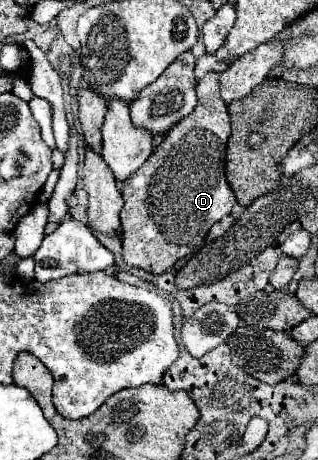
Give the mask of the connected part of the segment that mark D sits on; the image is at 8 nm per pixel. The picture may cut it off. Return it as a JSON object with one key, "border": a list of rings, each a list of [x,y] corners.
{"border":[[[218,72],[206,74],[196,92],[200,96],[194,112],[178,122],[162,140],[162,144],[152,152],[146,164],[134,172],[122,190],[124,208],[120,212],[122,220],[122,246],[124,246],[124,260],[130,268],[142,268],[150,274],[162,274],[170,270],[176,260],[186,258],[194,248],[198,248],[208,230],[214,222],[222,220],[230,214],[232,206],[236,204],[236,196],[226,180],[226,142],[230,138],[230,114],[228,106],[218,92]]]}

